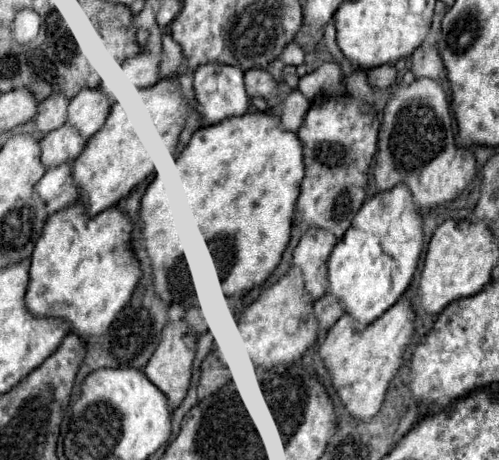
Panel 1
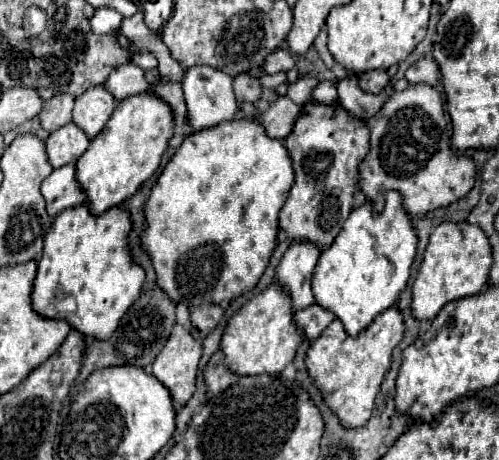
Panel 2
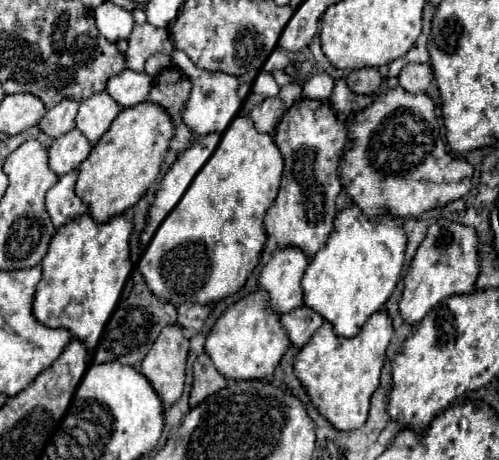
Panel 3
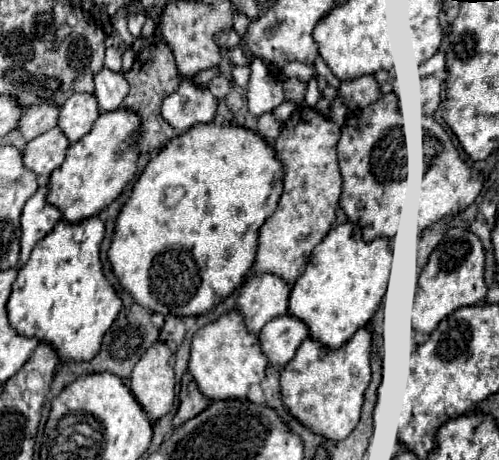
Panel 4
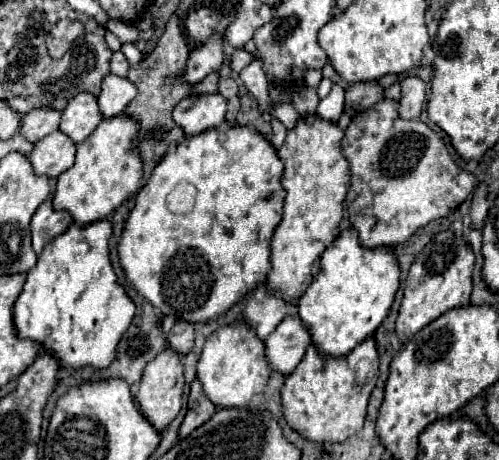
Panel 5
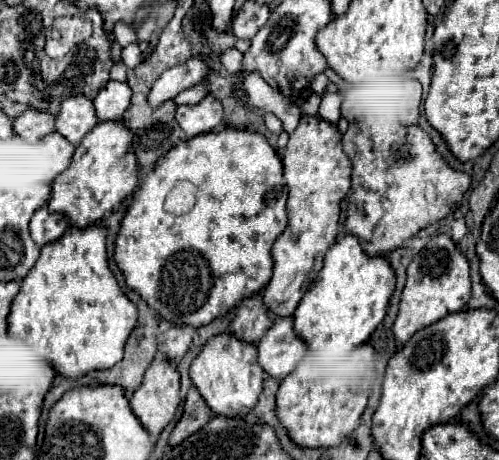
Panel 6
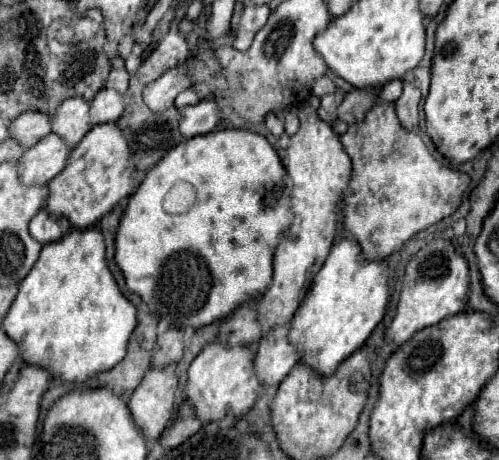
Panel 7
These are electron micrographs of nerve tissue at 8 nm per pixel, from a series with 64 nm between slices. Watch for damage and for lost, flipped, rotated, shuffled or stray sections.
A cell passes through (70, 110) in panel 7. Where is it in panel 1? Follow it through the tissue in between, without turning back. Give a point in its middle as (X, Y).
(89, 111)

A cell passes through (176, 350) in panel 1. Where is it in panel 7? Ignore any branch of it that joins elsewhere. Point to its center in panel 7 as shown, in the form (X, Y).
(150, 406)

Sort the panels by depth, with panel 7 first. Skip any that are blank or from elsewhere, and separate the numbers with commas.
7, 6, 5, 4, 3, 2, 1

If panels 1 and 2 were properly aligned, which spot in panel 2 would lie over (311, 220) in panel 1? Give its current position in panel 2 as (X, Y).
(299, 226)

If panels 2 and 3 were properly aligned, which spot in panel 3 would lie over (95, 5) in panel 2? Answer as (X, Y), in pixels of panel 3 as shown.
(100, 8)

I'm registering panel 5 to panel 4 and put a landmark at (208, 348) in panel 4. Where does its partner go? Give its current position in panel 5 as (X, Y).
(222, 349)

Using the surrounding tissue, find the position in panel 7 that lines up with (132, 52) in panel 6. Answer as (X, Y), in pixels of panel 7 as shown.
(132, 52)

